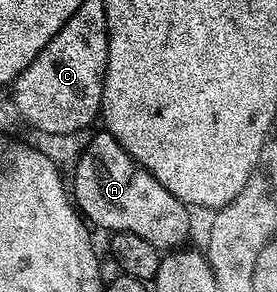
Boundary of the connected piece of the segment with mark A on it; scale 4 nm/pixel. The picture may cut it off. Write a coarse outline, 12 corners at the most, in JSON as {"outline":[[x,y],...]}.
{"outline":[[106,131],[70,177],[93,226],[161,251],[185,244],[183,205]]}

